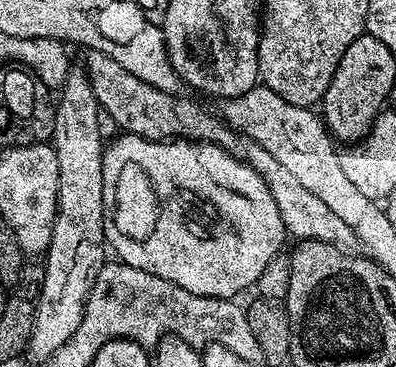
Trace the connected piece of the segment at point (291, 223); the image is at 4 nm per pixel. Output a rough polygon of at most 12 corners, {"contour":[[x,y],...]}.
{"contour":[[110,55],[86,70],[101,110],[148,141],[217,145],[266,183],[297,242],[354,231],[266,147]]}

